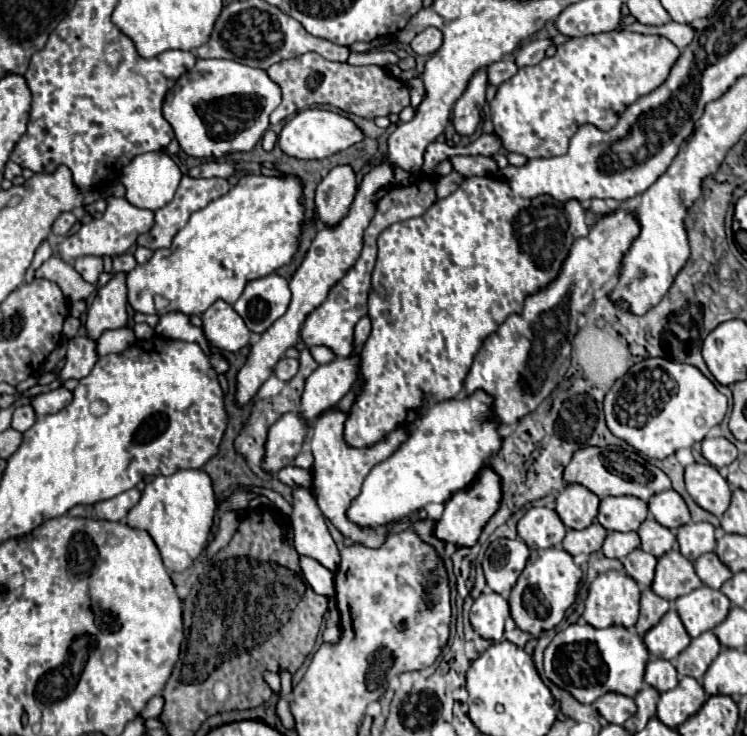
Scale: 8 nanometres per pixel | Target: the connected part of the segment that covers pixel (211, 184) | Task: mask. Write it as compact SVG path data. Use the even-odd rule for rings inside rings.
M183 176L181 184L179 184L179 188L175 192L175 198L167 206L155 210L155 224L153 224L153 228L149 232L145 232L145 234L141 234L137 238L137 246L145 246L145 248L149 248L153 252L159 250L159 248L171 246L173 236L187 224L191 214L201 210L203 206L207 206L211 200L227 194L227 190L229 190L229 182L225 178L189 178L189 176Z

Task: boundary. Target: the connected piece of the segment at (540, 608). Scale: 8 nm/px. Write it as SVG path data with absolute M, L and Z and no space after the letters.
M563 548L533 550L525 570L521 572L509 596L511 618L515 620L517 628L533 636L539 636L541 632L555 628L563 620L565 610L575 602L579 580L581 580L581 570L579 566L575 566L571 554L567 554Z

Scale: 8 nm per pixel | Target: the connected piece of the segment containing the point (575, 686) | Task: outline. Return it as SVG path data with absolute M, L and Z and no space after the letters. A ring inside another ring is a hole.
M579 622L557 632L545 648L545 676L559 688L571 692L583 704L593 704L607 692L633 698L643 686L647 658L647 646L637 632L623 626L595 630L593 626Z

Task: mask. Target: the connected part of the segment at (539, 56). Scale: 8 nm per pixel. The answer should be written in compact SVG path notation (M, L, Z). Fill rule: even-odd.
M545 38L545 40L533 40L533 42L529 42L529 44L523 44L523 46L519 48L519 52L517 52L515 64L517 64L519 68L539 64L539 62L545 58L545 52L547 52L547 48L549 48L551 44L553 44L553 42L551 42L549 38Z

